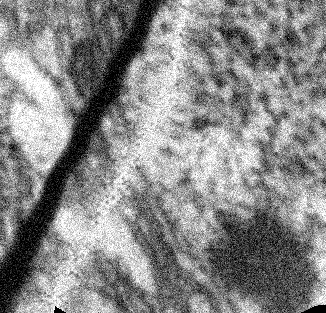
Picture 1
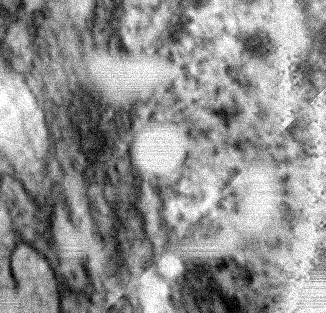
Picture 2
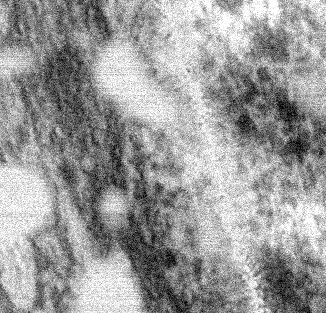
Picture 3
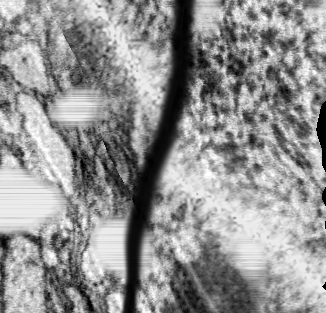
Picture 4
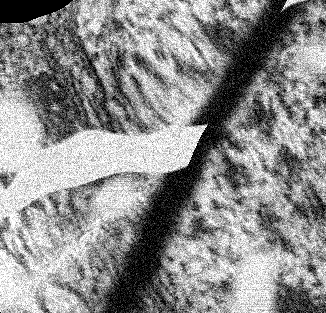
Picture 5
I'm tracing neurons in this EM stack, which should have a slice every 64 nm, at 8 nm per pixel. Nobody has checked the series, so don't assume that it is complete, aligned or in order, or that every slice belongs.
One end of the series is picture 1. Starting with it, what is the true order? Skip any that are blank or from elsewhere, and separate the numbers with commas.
1, 4, 5, 3, 2

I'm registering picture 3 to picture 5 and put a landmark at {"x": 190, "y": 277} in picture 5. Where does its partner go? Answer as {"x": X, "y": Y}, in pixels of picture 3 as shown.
{"x": 200, "y": 274}

